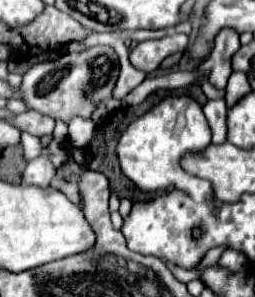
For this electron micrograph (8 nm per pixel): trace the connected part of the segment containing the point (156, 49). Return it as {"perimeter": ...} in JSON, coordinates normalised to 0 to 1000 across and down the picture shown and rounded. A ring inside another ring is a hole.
{"perimeter":[[[671,114],[631,135],[569,135],[569,141],[545,141],[506,175],[506,209],[553,242],[608,242],[639,209],[639,195],[718,175],[733,148],[741,148],[733,114]]]}

